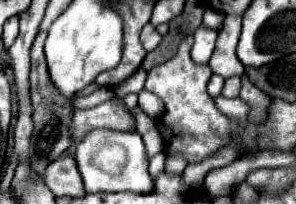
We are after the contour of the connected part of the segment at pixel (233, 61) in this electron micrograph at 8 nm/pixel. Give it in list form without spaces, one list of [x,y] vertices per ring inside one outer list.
[[[225,16],[225,28],[217,36],[215,52],[209,60],[209,66],[213,74],[219,74],[223,78],[229,76],[241,76],[245,72],[245,66],[235,54],[239,32],[241,32],[241,16]]]

